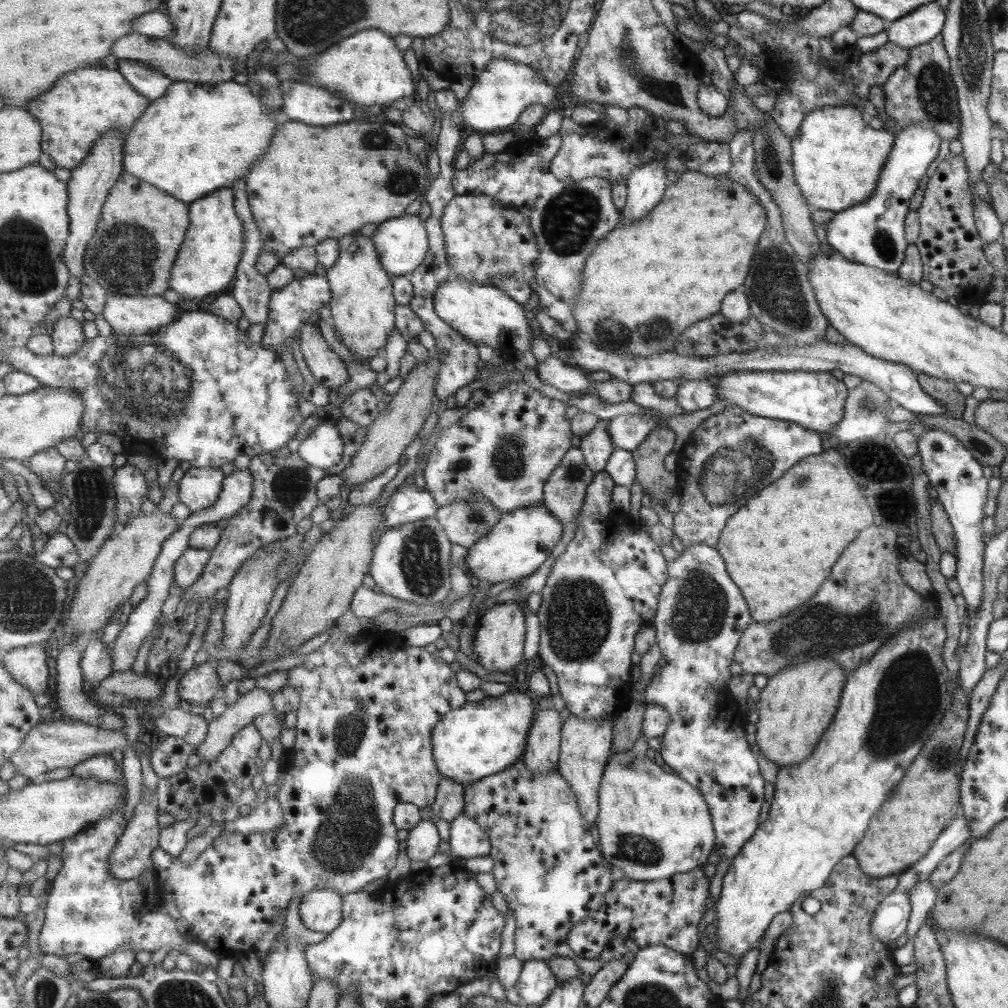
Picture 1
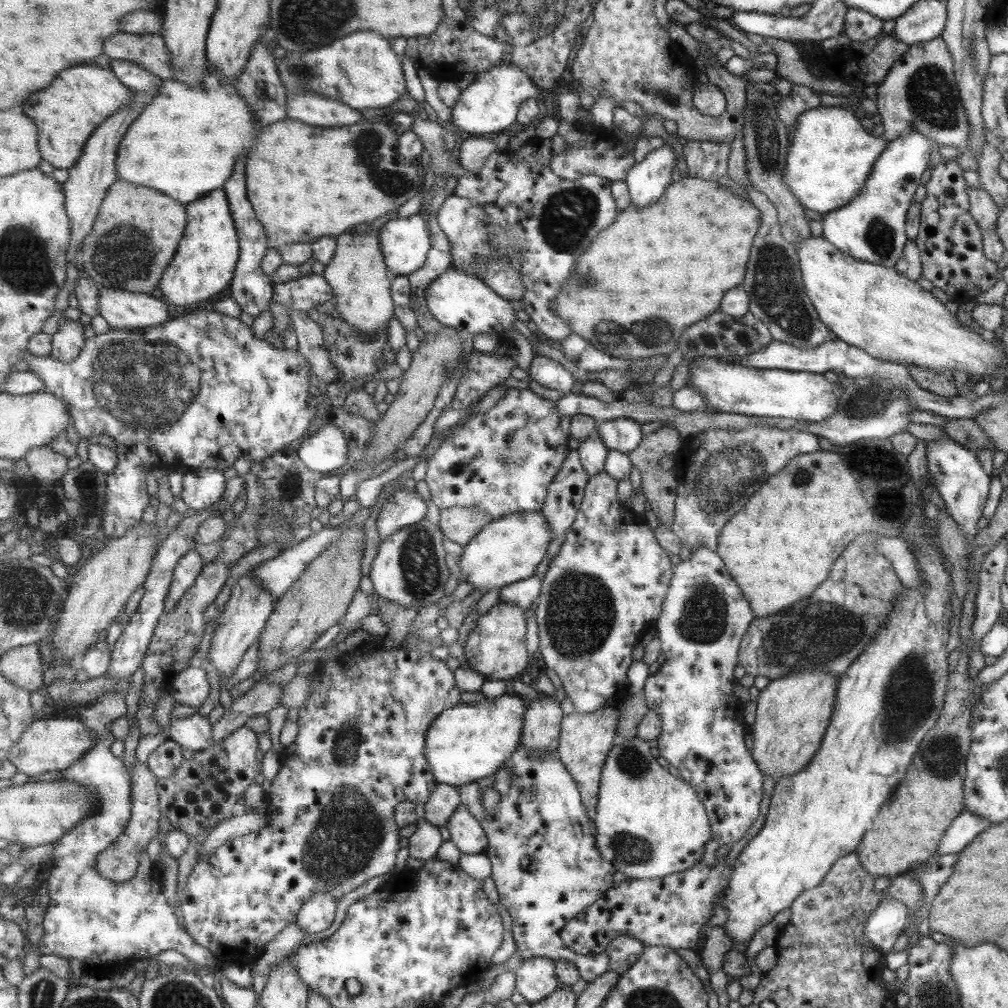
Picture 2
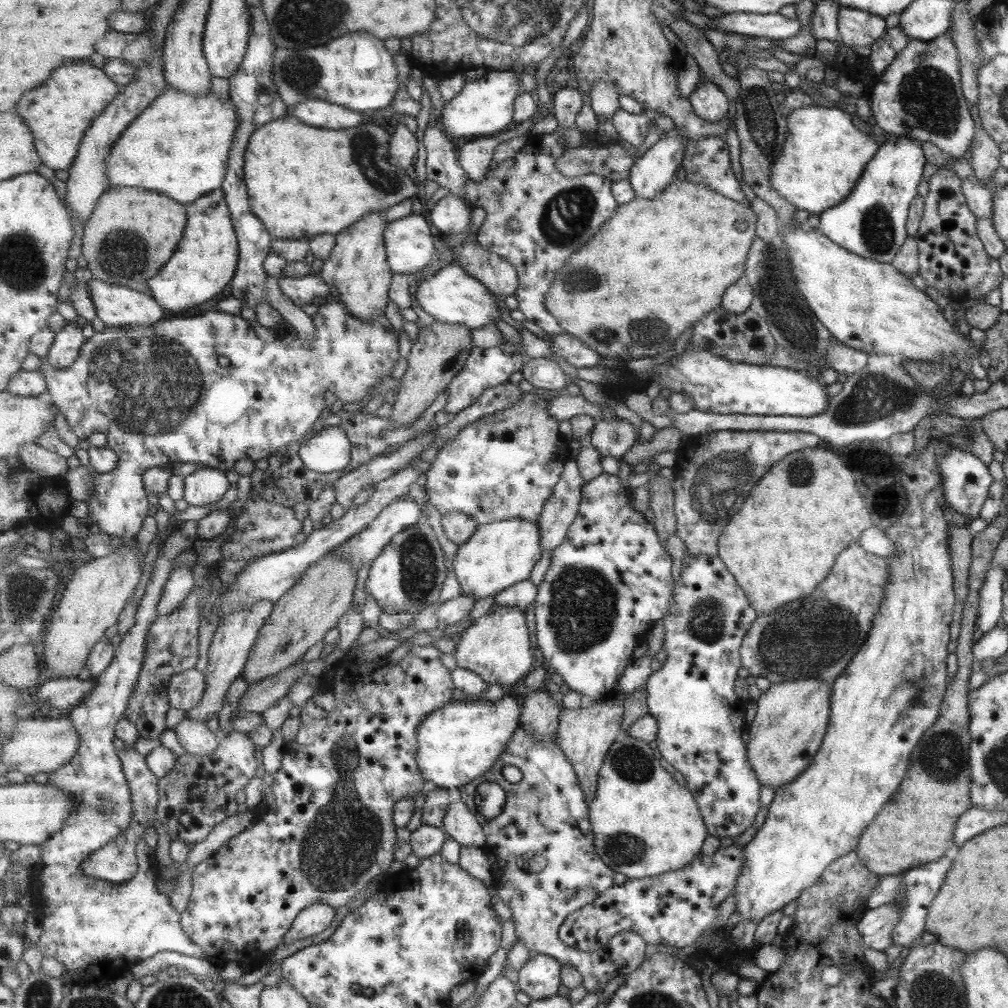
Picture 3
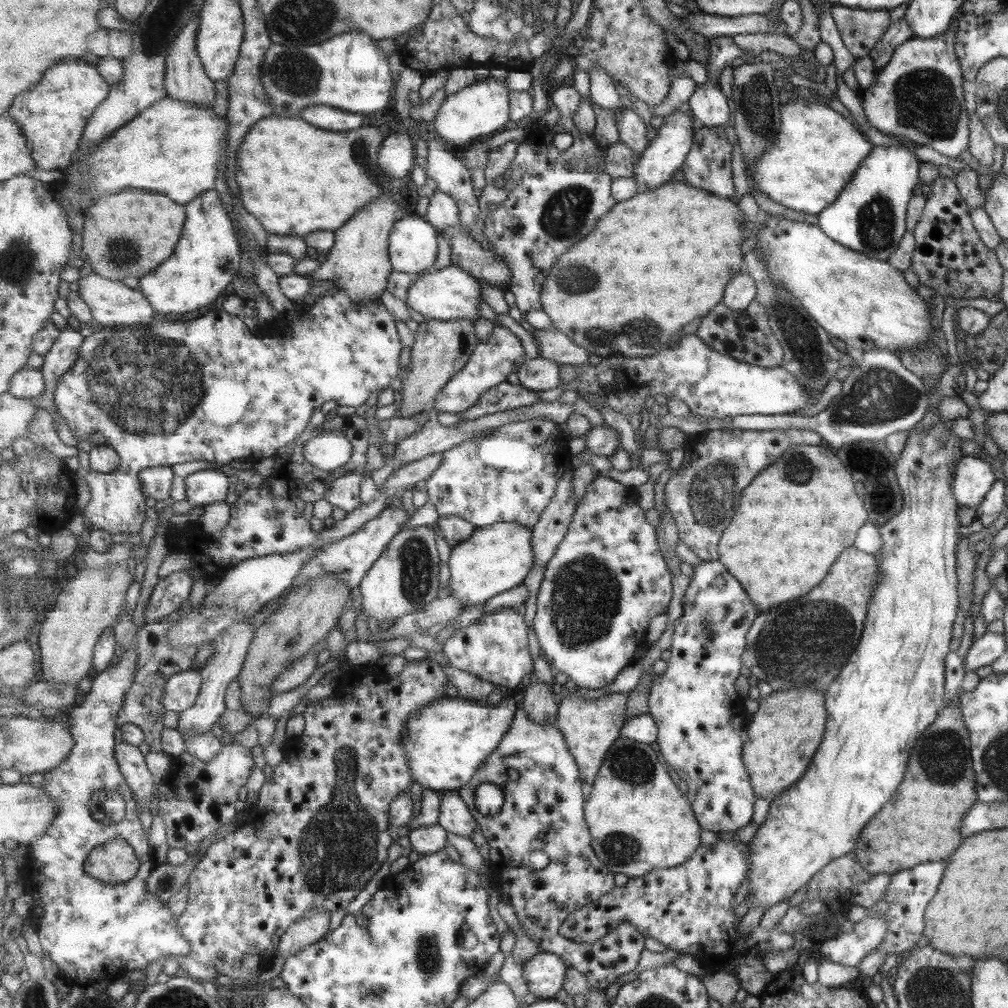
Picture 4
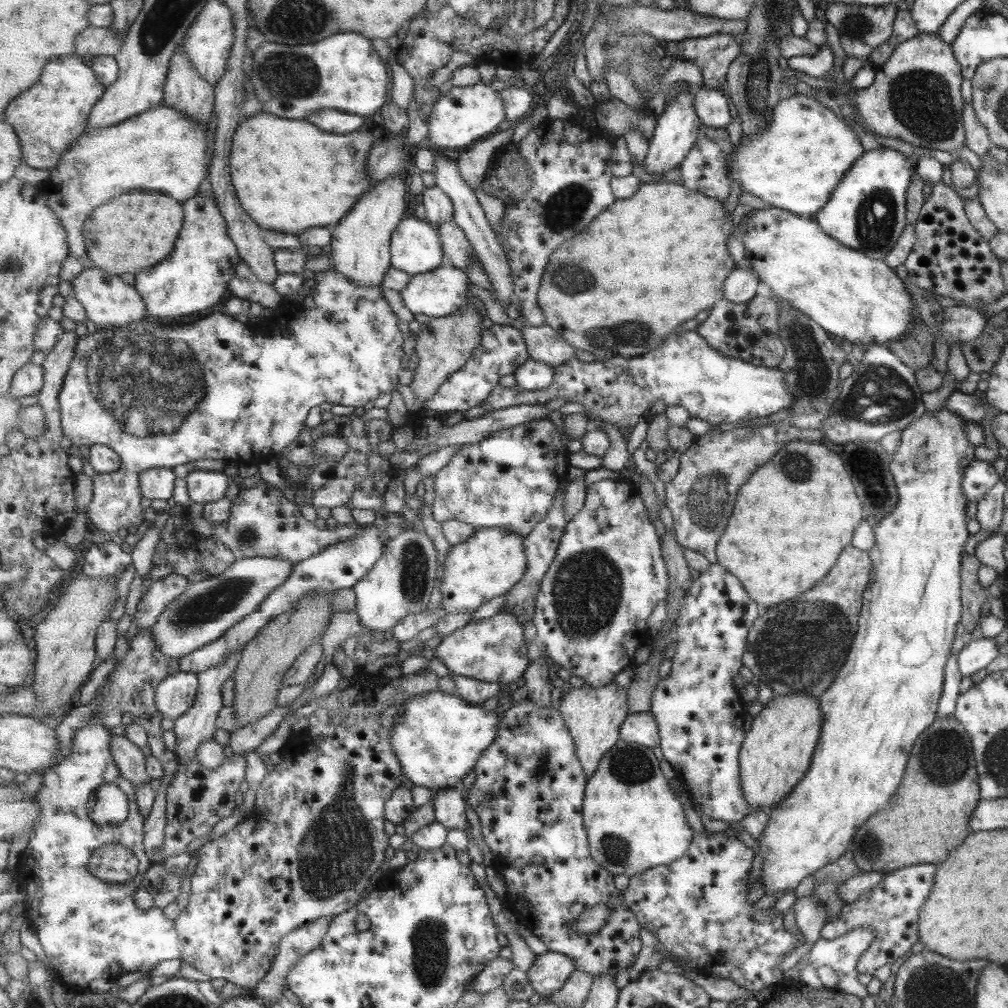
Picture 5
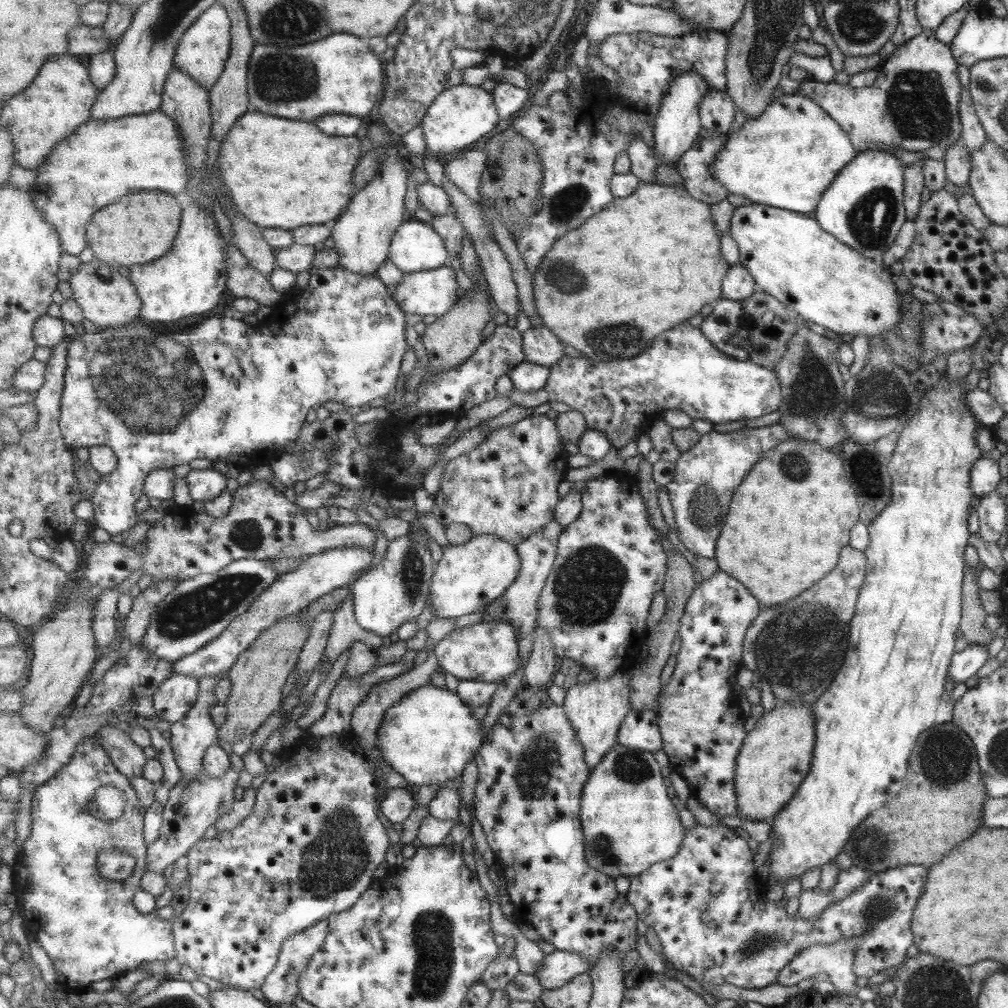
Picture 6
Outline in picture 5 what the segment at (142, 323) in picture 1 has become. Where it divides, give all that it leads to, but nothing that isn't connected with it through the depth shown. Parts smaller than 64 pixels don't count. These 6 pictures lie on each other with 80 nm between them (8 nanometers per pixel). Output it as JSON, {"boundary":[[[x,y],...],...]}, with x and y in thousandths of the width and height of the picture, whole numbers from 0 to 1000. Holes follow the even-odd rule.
{"boundary":[[[90,264],[70,278],[72,291],[85,306],[87,315],[98,324],[124,323],[132,318],[144,317],[147,314],[147,304],[139,289],[133,283],[122,280],[122,276],[109,273],[103,266]]]}

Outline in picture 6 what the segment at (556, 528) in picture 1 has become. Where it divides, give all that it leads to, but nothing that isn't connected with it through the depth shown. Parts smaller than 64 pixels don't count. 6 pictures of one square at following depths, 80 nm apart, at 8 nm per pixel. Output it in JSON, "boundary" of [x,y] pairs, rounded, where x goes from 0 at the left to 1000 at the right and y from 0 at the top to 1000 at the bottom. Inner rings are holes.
{"boundary":[[[493,530],[470,532],[465,538],[449,542],[443,540],[438,544],[438,553],[433,559],[428,581],[429,607],[431,612],[456,613],[472,609],[483,604],[483,600],[500,591],[512,577],[517,555],[512,542],[495,534]]]}

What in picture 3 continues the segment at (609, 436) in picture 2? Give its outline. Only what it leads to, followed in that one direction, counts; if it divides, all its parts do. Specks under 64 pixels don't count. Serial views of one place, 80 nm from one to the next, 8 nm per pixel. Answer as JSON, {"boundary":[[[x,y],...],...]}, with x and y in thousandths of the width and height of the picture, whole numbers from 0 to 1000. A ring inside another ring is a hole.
{"boundary":[[[620,416],[592,417],[587,433],[583,436],[597,452],[618,455],[630,440],[630,425]]]}

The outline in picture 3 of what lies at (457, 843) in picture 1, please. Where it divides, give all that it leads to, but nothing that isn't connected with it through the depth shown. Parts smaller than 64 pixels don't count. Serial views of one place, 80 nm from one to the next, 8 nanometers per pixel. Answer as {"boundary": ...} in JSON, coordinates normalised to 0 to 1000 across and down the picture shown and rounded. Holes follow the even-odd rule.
{"boundary":[[[453,789],[443,801],[440,821],[448,833],[456,838],[481,841],[484,831],[479,827],[479,819],[465,799]]]}

